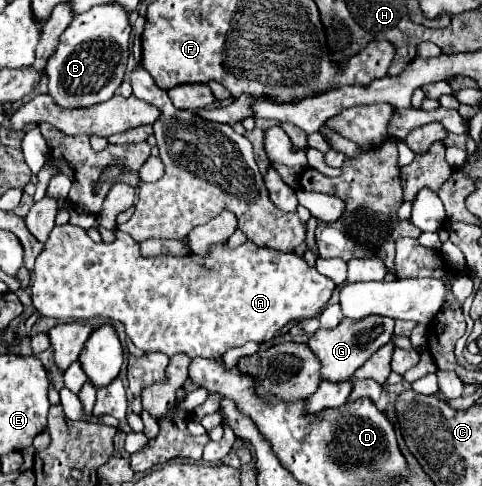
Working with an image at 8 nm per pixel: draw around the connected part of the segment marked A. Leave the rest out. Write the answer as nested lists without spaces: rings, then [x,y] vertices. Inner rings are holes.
[[[63,224],[63,226],[55,226],[51,230],[51,236],[47,238],[41,254],[37,256],[37,262],[35,262],[35,270],[33,270],[33,284],[31,284],[31,296],[33,296],[33,306],[43,314],[43,316],[51,316],[51,318],[93,318],[93,316],[103,316],[103,318],[113,318],[113,320],[119,320],[125,324],[125,332],[127,336],[133,340],[133,344],[145,352],[163,352],[167,354],[169,358],[183,352],[191,358],[221,358],[229,348],[235,348],[235,346],[243,346],[245,342],[249,340],[255,340],[255,342],[267,342],[271,340],[273,336],[277,336],[279,328],[283,328],[287,322],[291,320],[303,320],[303,318],[313,318],[317,316],[325,304],[329,302],[331,294],[335,290],[335,284],[333,280],[329,280],[327,276],[319,274],[315,268],[311,268],[301,254],[285,254],[285,252],[279,252],[279,250],[269,250],[269,248],[259,248],[251,242],[245,242],[243,246],[239,246],[237,250],[229,250],[227,244],[221,244],[221,246],[213,246],[209,256],[195,256],[195,254],[189,254],[189,256],[169,256],[169,254],[163,254],[163,256],[155,256],[155,258],[143,258],[139,254],[139,244],[127,236],[125,232],[117,232],[117,238],[113,244],[95,244],[87,232],[79,226],[73,226],[73,224]]]

